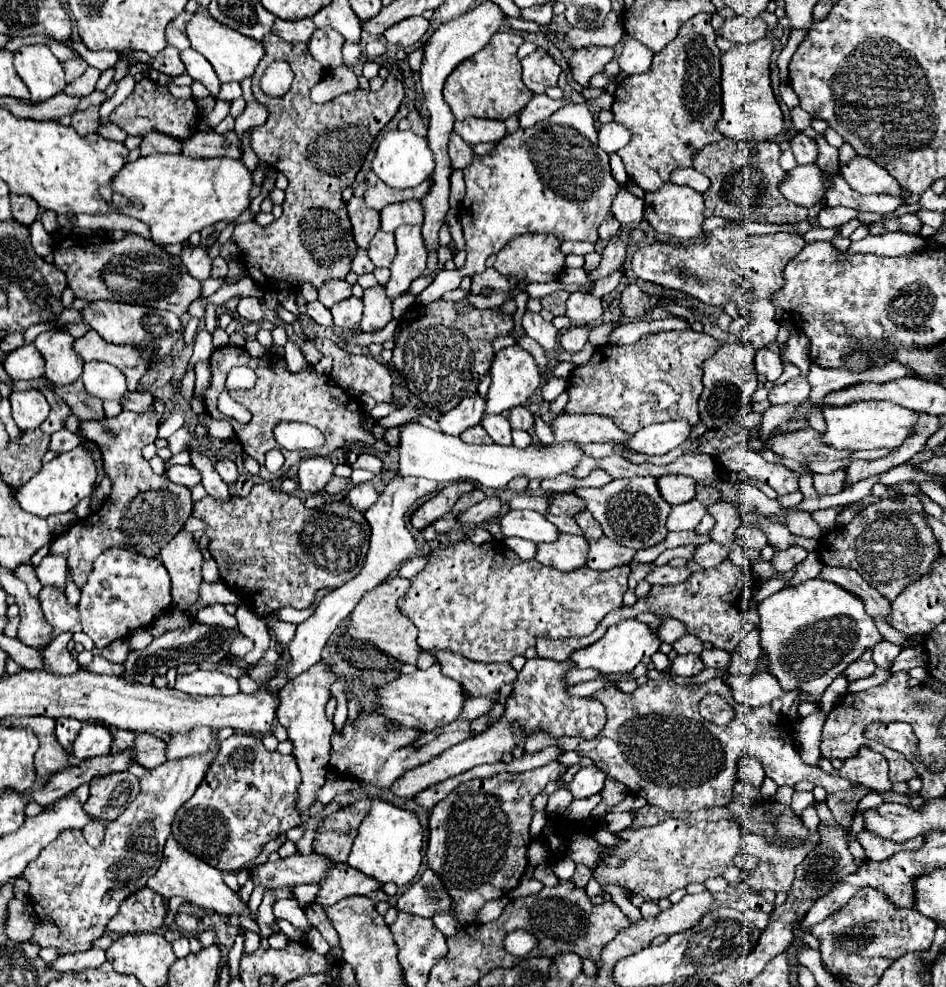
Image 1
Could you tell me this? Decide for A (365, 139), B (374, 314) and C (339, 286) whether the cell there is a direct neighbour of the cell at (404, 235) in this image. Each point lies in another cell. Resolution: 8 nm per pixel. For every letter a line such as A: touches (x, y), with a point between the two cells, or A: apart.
A: apart
B: touches (386, 294)
C: apart

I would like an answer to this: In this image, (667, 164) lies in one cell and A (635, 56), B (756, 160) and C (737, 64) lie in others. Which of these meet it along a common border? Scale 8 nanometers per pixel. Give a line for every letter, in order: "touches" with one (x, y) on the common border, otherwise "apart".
A: touches (646, 70)
B: touches (704, 147)
C: touches (721, 97)

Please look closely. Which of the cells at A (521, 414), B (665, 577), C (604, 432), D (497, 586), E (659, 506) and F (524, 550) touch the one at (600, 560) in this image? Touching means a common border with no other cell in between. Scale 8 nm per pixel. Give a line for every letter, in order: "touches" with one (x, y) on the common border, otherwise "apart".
A: apart
B: apart
C: apart
D: touches (606, 569)
E: touches (619, 543)
F: apart

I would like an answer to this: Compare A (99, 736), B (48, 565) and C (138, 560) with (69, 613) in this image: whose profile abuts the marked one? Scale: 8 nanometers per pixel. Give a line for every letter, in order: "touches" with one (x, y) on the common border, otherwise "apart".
A: apart
B: touches (53, 586)
C: touches (79, 616)

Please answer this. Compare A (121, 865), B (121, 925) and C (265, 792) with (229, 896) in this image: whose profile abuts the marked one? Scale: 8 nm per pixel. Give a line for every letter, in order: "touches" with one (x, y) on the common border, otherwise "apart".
A: touches (160, 860)
B: touches (158, 893)
C: touches (195, 855)

